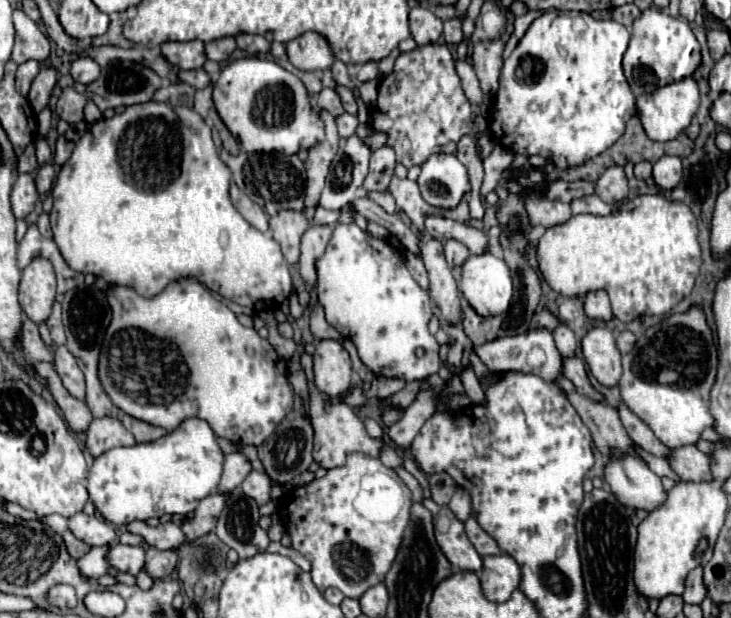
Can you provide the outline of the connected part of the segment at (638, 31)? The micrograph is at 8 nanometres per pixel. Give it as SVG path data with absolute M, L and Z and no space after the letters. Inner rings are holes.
M658 8L644 10L632 26L632 38L624 54L624 74L636 96L650 94L674 80L692 76L700 66L700 44L688 22L672 18Z

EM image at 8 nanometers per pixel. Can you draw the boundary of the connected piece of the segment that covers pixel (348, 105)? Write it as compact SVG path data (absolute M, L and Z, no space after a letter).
M336 86L334 90L336 90L336 94L340 96L344 110L346 110L348 114L356 114L356 100L354 100L352 90L350 90L350 88L346 88L346 86Z

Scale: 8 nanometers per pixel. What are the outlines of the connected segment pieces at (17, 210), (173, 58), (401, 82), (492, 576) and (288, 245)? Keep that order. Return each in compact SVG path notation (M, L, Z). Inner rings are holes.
M20 174L12 192L10 192L10 202L12 202L12 212L16 218L24 218L34 210L34 204L38 200L38 192L34 186L32 174Z
M192 40L192 42L164 42L160 46L162 56L180 70L194 70L194 68L202 68L202 64L206 62L206 54L204 54L204 42L200 40Z
M426 44L418 46L410 52L402 52L396 58L396 64L390 74L378 78L378 98L372 102L370 124L376 132L388 136L386 144L396 152L396 162L406 168L414 164L422 164L430 154L438 152L454 152L458 140L464 134L472 134L470 122L470 102L460 88L460 78L454 66L454 56L444 44Z
M508 554L484 556L484 566L480 572L480 584L486 600L504 602L520 584L520 568L516 560Z
M284 210L276 216L270 216L270 230L274 240L282 246L282 254L288 260L288 264L296 264L300 256L300 236L308 228L308 220L304 212L292 212Z

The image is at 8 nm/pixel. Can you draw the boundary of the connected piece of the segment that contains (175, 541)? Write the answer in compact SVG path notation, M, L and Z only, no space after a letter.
M130 522L126 530L142 536L148 546L154 546L158 550L174 550L186 544L184 532L174 522L166 522L158 526L148 526L146 522Z

